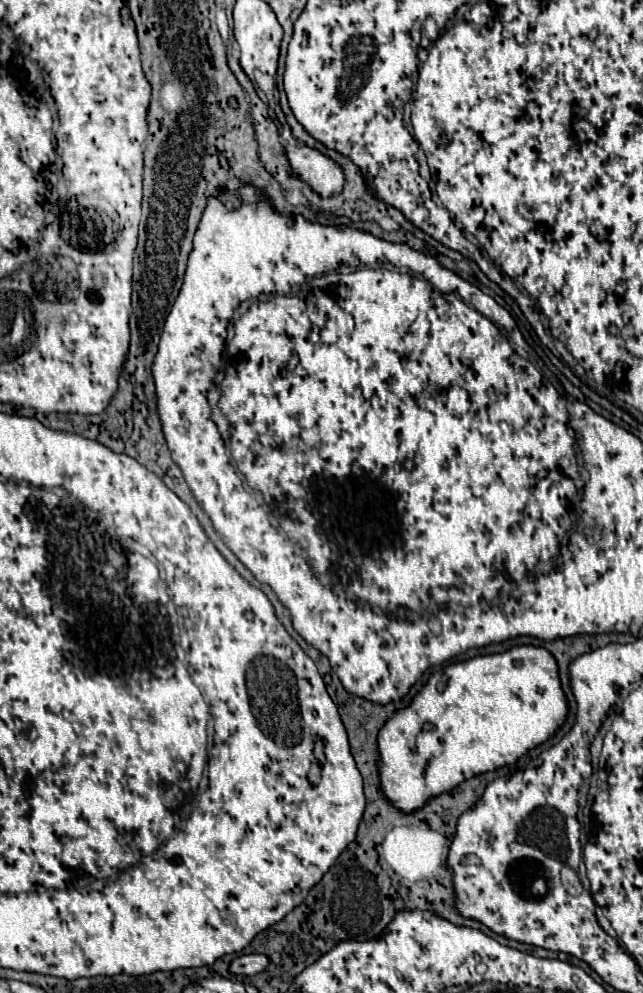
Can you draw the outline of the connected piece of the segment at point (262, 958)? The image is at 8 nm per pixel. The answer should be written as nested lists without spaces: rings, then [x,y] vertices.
[[[242,954],[230,964],[230,972],[236,976],[254,976],[268,966],[266,954]]]

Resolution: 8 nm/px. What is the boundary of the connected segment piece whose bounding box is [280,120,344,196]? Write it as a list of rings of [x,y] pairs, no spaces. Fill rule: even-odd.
[[[286,120],[280,122],[280,136],[288,140],[286,154],[290,160],[290,170],[296,172],[304,182],[308,182],[314,192],[318,192],[320,196],[332,196],[336,192],[342,192],[344,172],[330,156],[306,144],[298,144]]]

